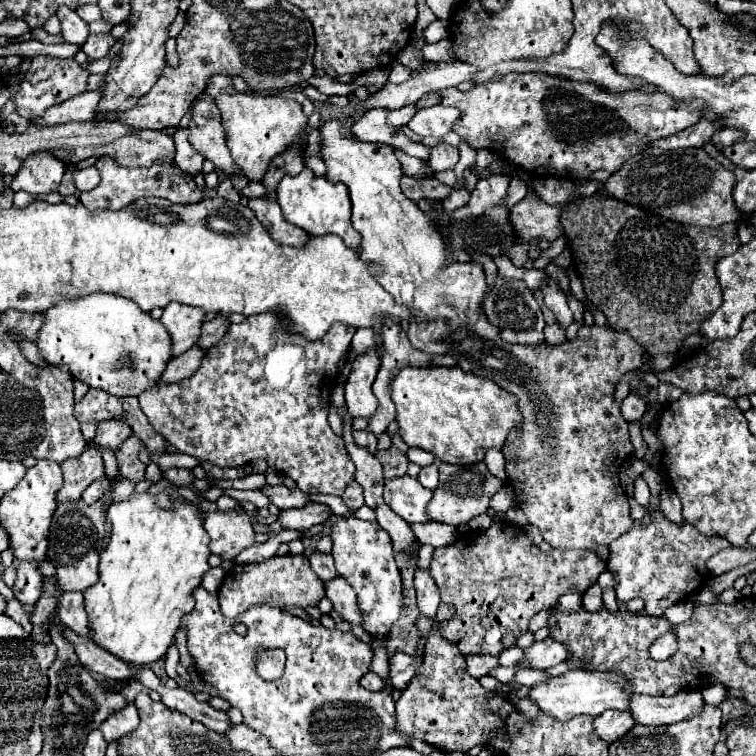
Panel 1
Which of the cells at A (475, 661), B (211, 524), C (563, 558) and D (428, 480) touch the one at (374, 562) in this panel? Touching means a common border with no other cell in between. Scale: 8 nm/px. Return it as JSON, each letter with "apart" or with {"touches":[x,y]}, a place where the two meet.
{"A":"apart","B":"apart","C":"apart","D":"apart"}

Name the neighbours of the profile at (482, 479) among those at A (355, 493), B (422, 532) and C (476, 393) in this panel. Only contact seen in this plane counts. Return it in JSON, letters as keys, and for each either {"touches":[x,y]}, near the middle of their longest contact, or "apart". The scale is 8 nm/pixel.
{"A":"apart","B":{"touches":[443,522]},"C":{"touches":[460,464]}}

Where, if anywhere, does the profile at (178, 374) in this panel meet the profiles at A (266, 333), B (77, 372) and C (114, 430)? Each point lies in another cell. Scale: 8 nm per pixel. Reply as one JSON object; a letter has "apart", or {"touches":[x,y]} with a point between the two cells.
{"A":{"touches":[184,378]},"B":{"touches":[163,371]},"C":"apart"}

